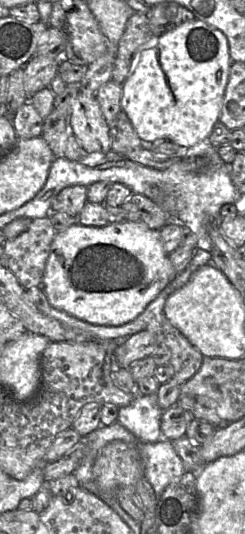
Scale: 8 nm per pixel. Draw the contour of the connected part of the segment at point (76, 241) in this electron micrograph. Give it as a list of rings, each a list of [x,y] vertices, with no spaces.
[[[129,221],[87,227],[80,223],[57,232],[51,244],[41,288],[50,304],[94,325],[120,326],[136,319],[167,287],[176,271],[165,253],[159,230]]]

